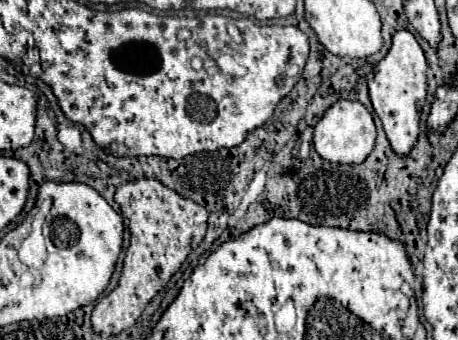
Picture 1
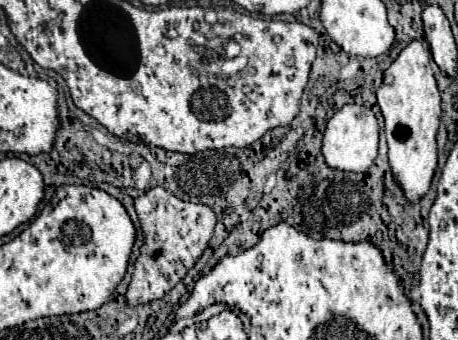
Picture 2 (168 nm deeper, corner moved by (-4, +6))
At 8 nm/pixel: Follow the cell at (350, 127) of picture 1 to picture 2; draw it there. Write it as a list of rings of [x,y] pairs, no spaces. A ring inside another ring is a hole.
[[[348,104],[338,110],[328,120],[322,142],[322,154],[330,168],[344,172],[366,172],[378,154],[378,122],[374,112],[358,104]]]

